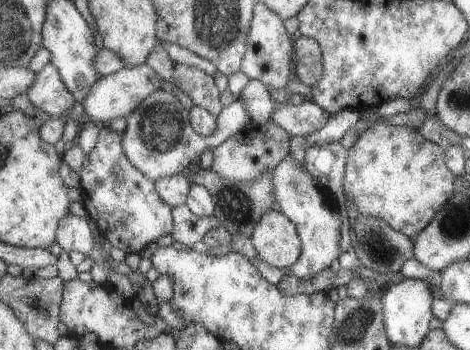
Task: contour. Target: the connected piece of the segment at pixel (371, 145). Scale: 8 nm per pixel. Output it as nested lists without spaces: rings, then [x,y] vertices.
[[[379,121],[347,149],[341,194],[340,202],[350,201],[359,216],[379,218],[395,232],[415,240],[453,194],[453,174],[445,167],[443,149],[425,140],[420,131]]]

